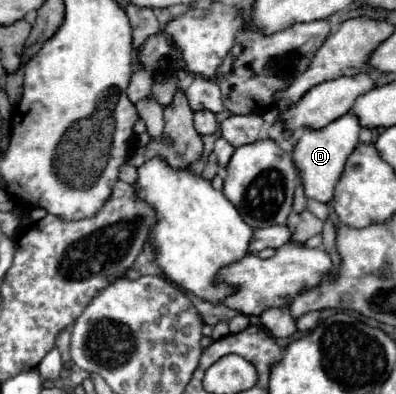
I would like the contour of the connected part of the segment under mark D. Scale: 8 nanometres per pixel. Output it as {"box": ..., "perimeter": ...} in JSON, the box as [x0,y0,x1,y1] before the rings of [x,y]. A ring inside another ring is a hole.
{"box":[292,113,362,203],"perimeter":[[[352,113],[342,115],[340,119],[328,123],[324,129],[318,129],[318,131],[304,129],[300,141],[296,143],[296,147],[292,151],[292,161],[294,161],[294,167],[298,169],[306,199],[314,199],[314,201],[320,201],[320,203],[332,201],[334,189],[336,189],[336,183],[338,183],[338,179],[344,171],[344,165],[346,165],[350,153],[358,145],[360,129],[362,127]]]}

